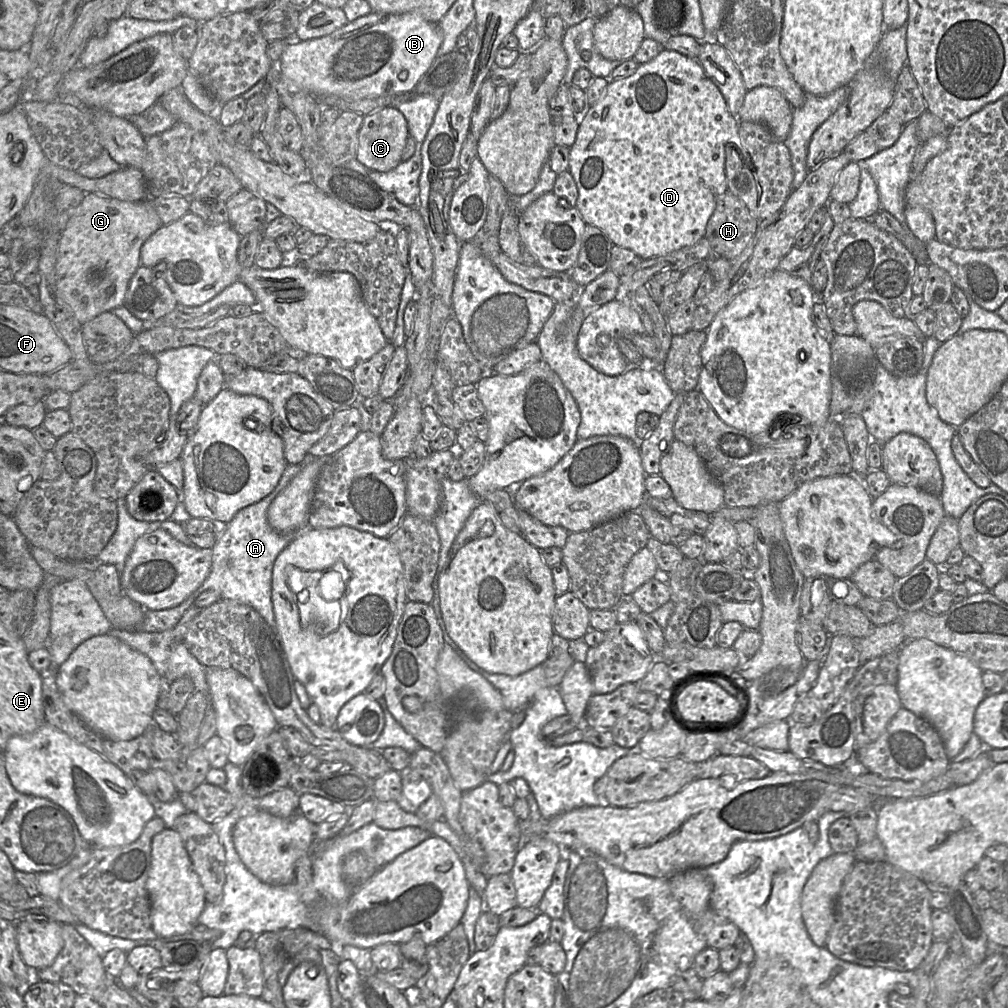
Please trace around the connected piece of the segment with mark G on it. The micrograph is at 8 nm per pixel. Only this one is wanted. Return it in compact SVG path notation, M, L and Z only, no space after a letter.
M94 192L85 194L61 233L56 257L57 293L82 325L105 311L124 305L130 280L141 264L141 246L162 225L149 199L121 201Z

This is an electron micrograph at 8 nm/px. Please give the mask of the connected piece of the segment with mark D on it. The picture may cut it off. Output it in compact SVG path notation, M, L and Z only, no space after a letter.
M661 49L655 58L639 64L633 75L609 83L602 97L581 114L575 114L575 118L577 117L580 117L581 122L575 142L570 147L568 171L578 188L575 208L586 225L601 229L615 246L629 249L643 260L690 246L703 238L707 222L716 207L718 198L727 191L725 145L730 138L736 136L739 121L730 113L719 88L706 76L697 60L676 51Z

